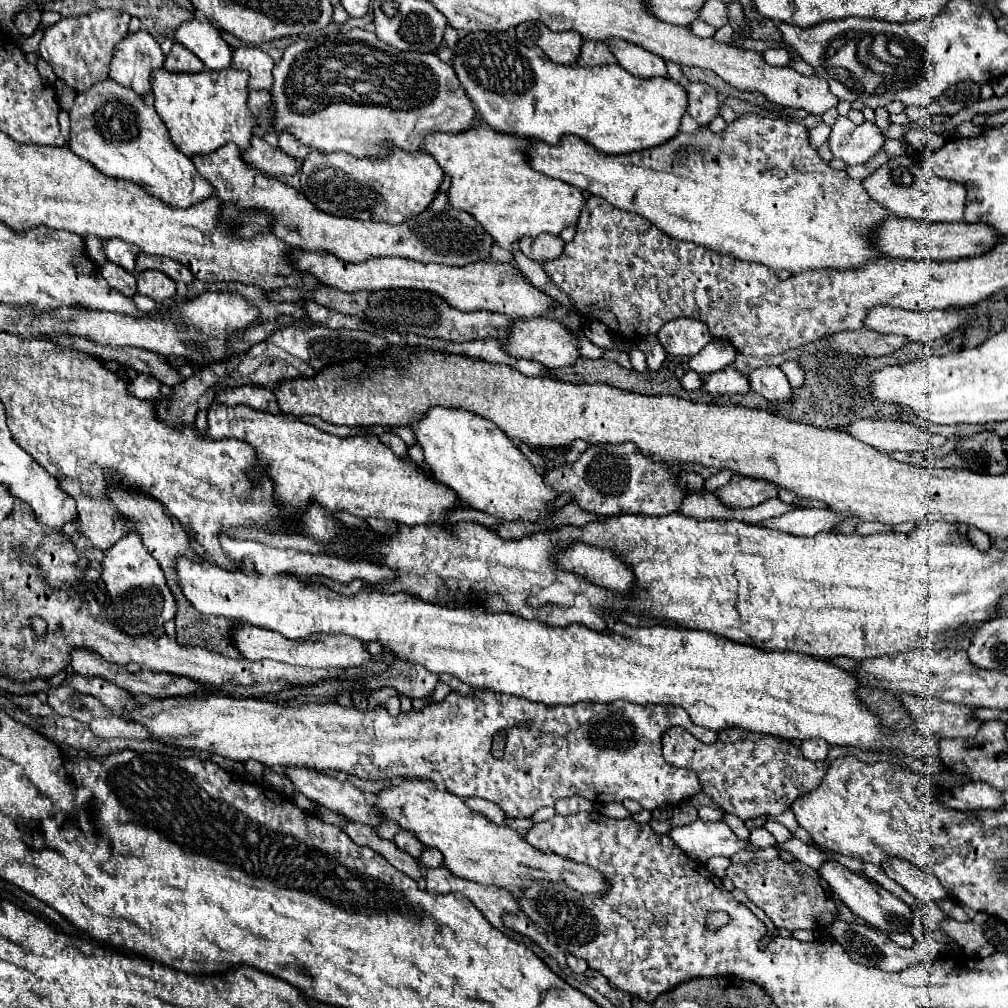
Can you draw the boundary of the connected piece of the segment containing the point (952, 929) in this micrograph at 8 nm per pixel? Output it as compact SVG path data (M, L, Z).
M978 912L978 914L966 923L960 923L952 917L946 917L940 927L942 931L950 937L952 943L956 943L958 947L962 947L963 952L968 957L978 955L978 957L987 957L996 951L984 936L982 927L989 918L987 913Z

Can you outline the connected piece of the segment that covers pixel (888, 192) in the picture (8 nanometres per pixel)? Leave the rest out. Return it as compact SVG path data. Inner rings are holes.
M908 155L892 157L882 167L878 167L864 181L870 197L878 201L884 209L888 209L896 217L906 219L924 219L924 221L962 221L964 205L966 205L966 189L956 183L934 175L930 169L922 167Z

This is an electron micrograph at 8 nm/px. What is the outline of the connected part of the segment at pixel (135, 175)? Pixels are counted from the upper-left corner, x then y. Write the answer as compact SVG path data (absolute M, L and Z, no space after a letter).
M110 79L92 85L92 89L88 89L86 93L76 95L74 107L70 111L70 145L68 147L78 157L92 161L92 165L96 165L96 169L100 169L104 175L134 181L136 185L144 187L148 193L164 201L168 207L186 209L214 195L214 187L200 177L200 173L192 165L192 159L186 157L170 139L168 129L164 127L164 121L158 117L156 109L146 105L144 99L138 93L134 93L130 87L124 87Z

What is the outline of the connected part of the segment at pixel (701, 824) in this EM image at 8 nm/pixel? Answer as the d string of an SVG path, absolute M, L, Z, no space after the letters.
M696 819L690 825L674 827L670 837L676 845L680 845L680 849L684 849L684 853L688 853L688 857L700 863L706 863L714 855L732 857L736 851L746 847L746 843L740 841L726 823L714 825L714 821L702 819Z

